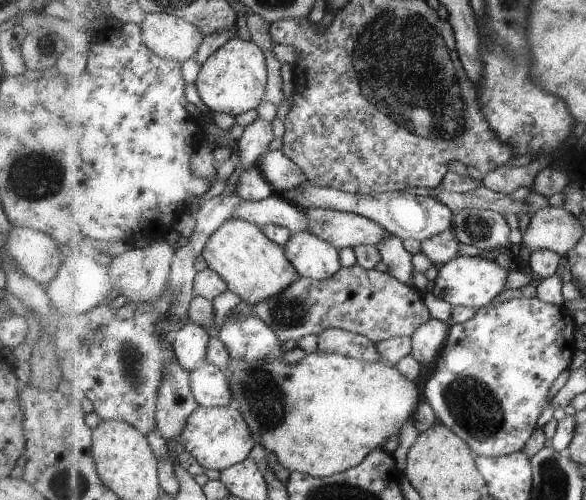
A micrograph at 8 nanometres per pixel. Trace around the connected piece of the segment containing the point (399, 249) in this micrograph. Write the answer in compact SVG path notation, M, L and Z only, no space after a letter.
M388 234L380 240L380 243L377 243L376 247L381 255L381 261L389 267L388 273L414 288L412 285L412 273L414 273L412 254L405 248L405 240Z

